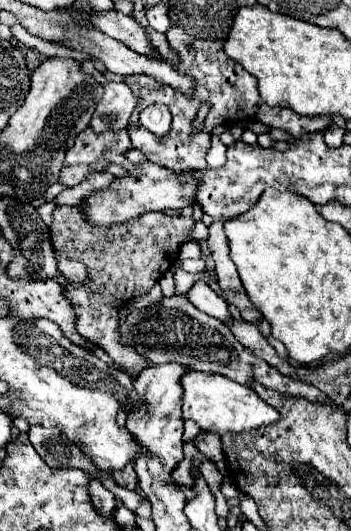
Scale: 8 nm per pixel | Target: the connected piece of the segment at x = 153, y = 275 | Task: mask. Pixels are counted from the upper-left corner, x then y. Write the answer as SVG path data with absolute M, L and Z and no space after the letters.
M56 206L52 212L52 248L56 254L72 254L74 258L80 258L80 262L88 266L88 278L92 278L92 286L72 286L72 282L68 282L62 274L58 276L58 282L66 286L66 298L76 310L76 332L102 346L122 368L142 372L150 366L150 362L140 358L134 348L120 344L120 310L124 310L132 298L146 294L146 290L176 264L178 250L188 240L194 225L192 218L174 218L162 212L150 212L126 224L100 228L88 224L78 206Z

